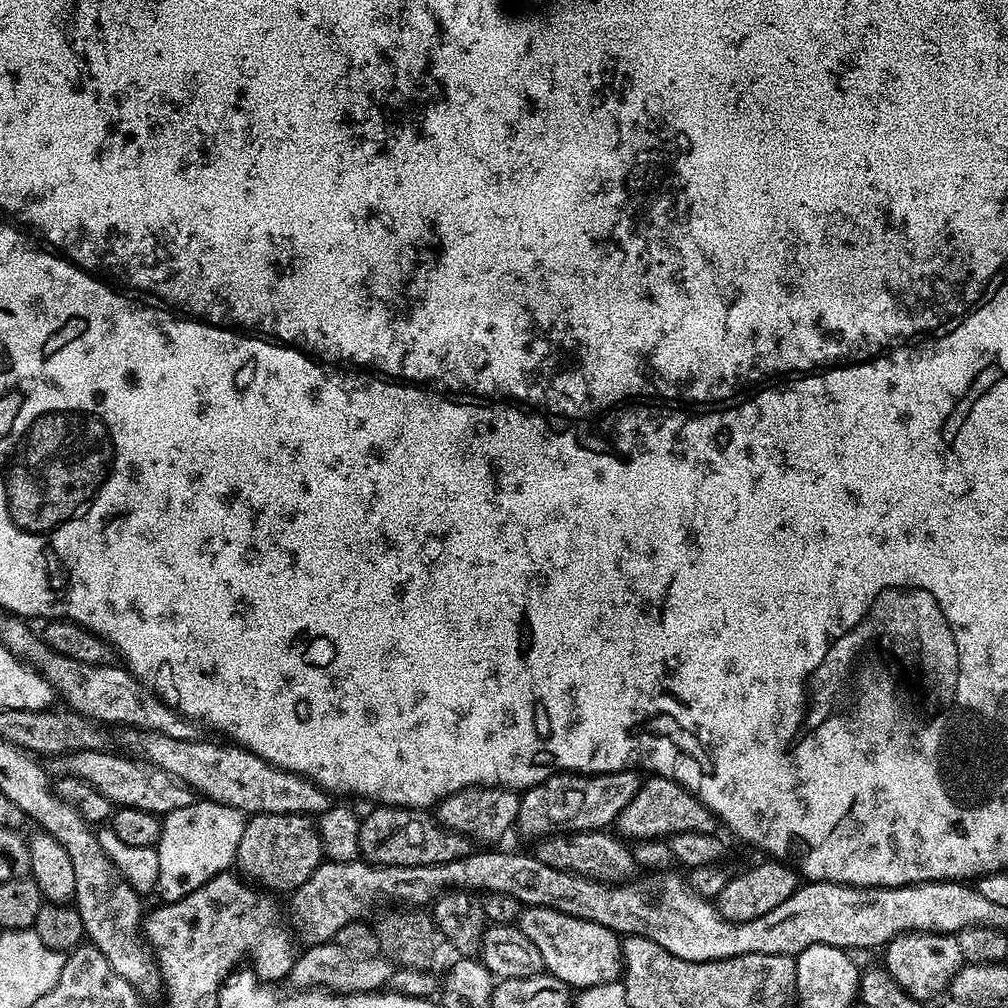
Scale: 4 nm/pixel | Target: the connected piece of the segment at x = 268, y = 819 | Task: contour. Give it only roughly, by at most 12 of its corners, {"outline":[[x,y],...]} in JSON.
{"outline":[[253,815],[235,867],[245,881],[295,892],[325,859],[318,824]]}

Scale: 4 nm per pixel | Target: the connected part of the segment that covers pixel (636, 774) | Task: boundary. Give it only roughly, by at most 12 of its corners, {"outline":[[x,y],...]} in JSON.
{"outline":[[639,771],[558,772],[520,797],[532,842],[615,825]]}

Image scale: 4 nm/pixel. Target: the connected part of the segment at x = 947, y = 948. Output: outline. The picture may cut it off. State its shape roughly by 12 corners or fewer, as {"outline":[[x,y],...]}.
{"outline":[[907,932],[883,967],[915,1000],[951,989],[964,967],[955,935]]}

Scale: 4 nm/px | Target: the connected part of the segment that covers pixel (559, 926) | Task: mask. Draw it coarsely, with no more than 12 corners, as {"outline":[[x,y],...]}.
{"outline":[[553,908],[518,926],[569,989],[619,981],[622,940]]}

